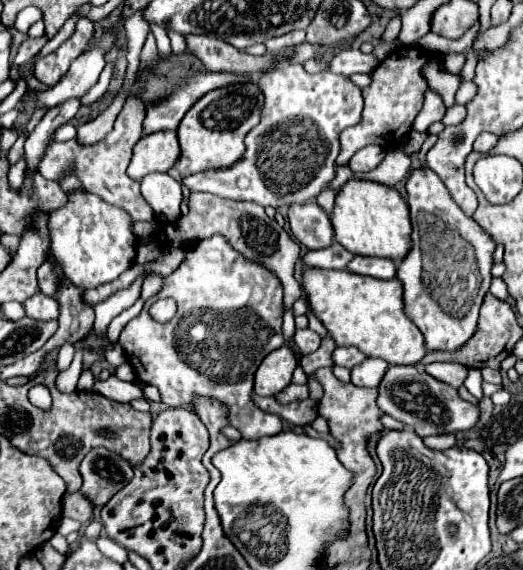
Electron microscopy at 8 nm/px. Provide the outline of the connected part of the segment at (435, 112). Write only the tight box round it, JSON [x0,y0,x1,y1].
[413,89,447,131]

